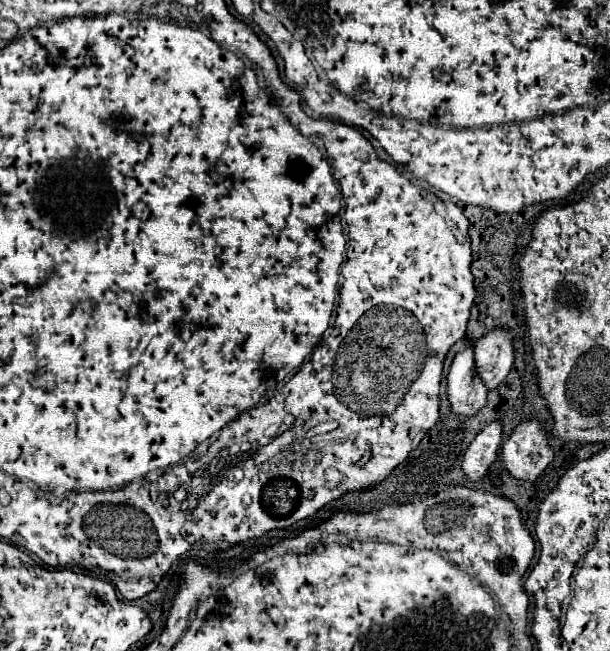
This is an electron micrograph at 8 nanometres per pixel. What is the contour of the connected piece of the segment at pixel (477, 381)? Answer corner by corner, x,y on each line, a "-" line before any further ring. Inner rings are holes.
469,344
461,352
457,352
447,374
449,402
453,410
461,416
471,416
479,408
483,408
489,392
485,382
477,374
473,350
475,344

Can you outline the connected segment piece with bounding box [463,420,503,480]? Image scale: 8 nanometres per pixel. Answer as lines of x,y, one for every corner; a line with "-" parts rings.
495,420
487,424
469,444
465,452
465,460
463,460
463,472
469,478
473,480
483,478
489,464
497,458
499,448
501,448
501,432
503,432
503,424

